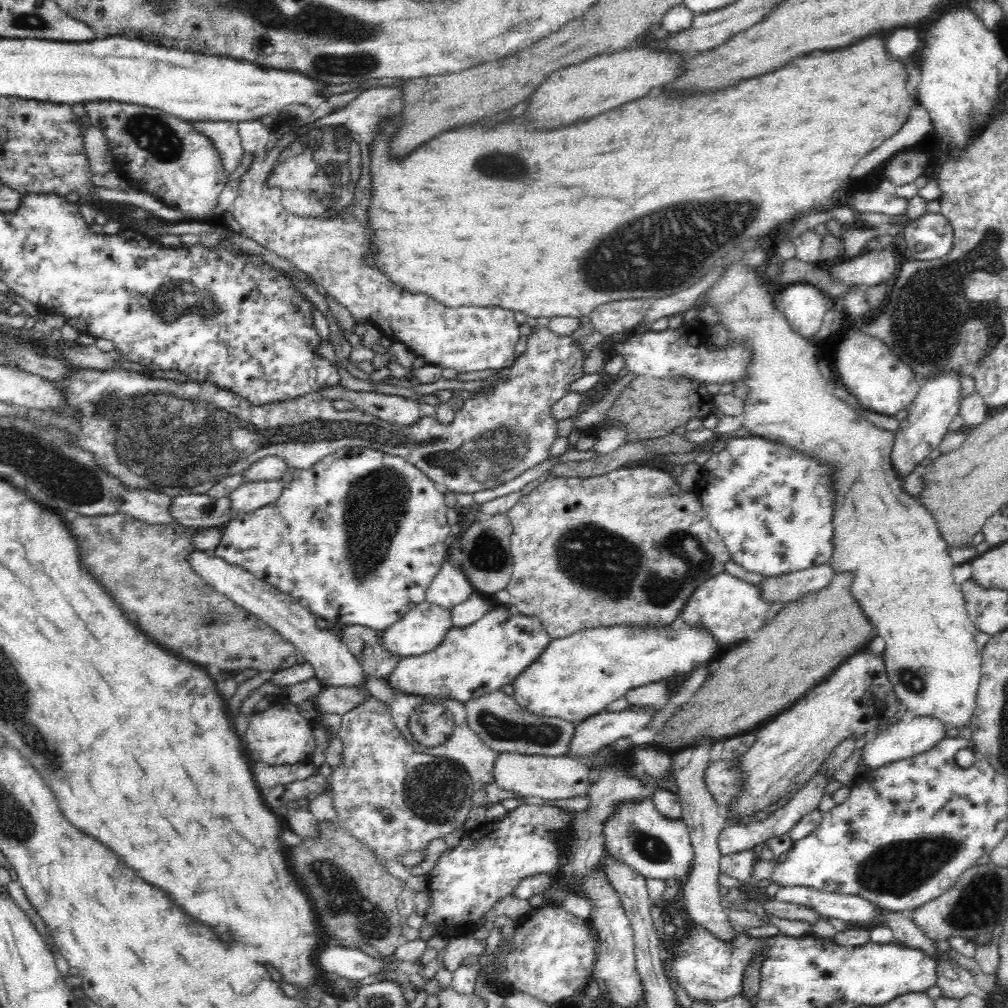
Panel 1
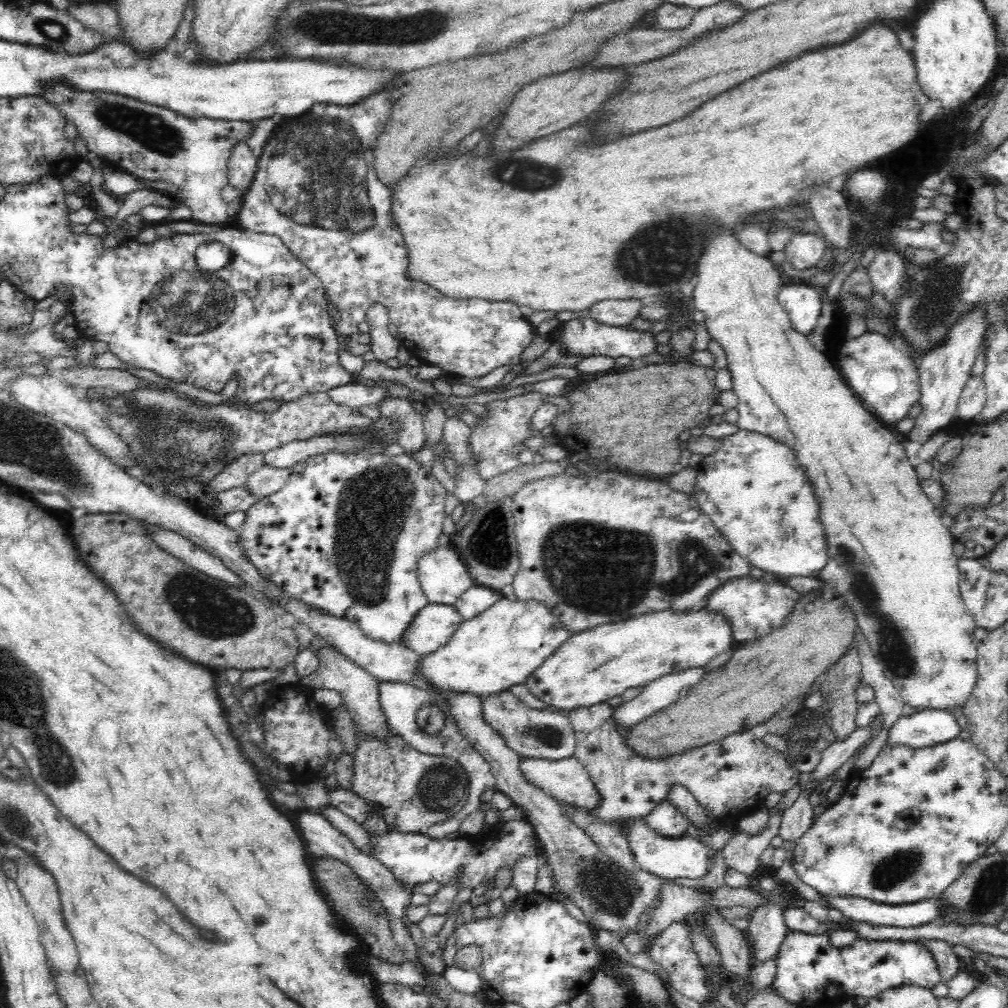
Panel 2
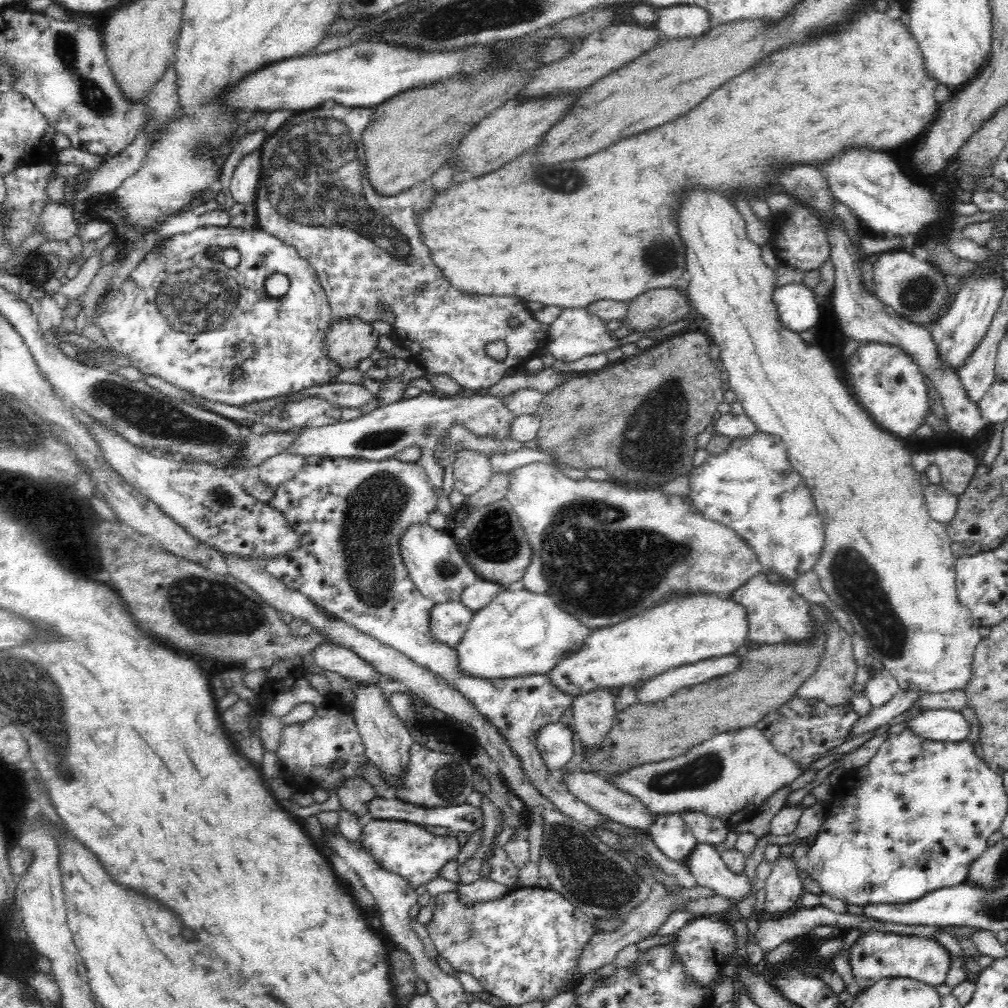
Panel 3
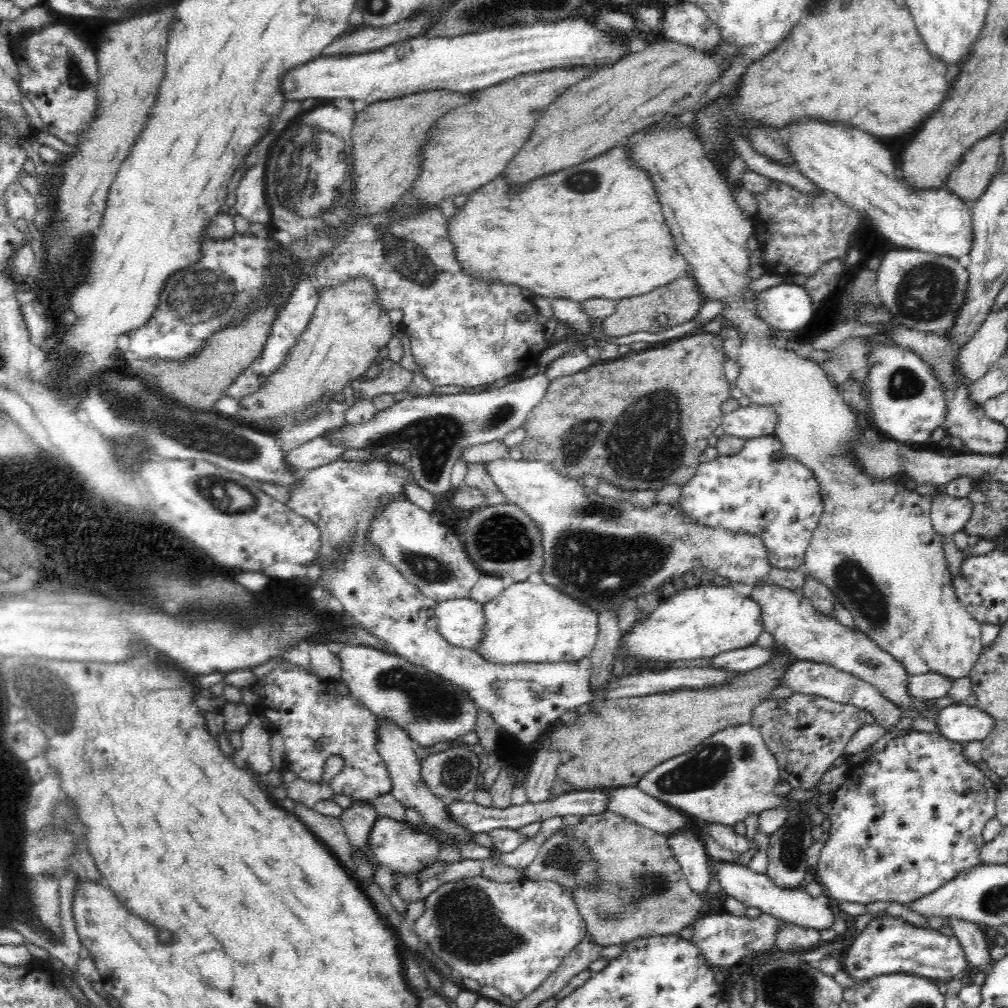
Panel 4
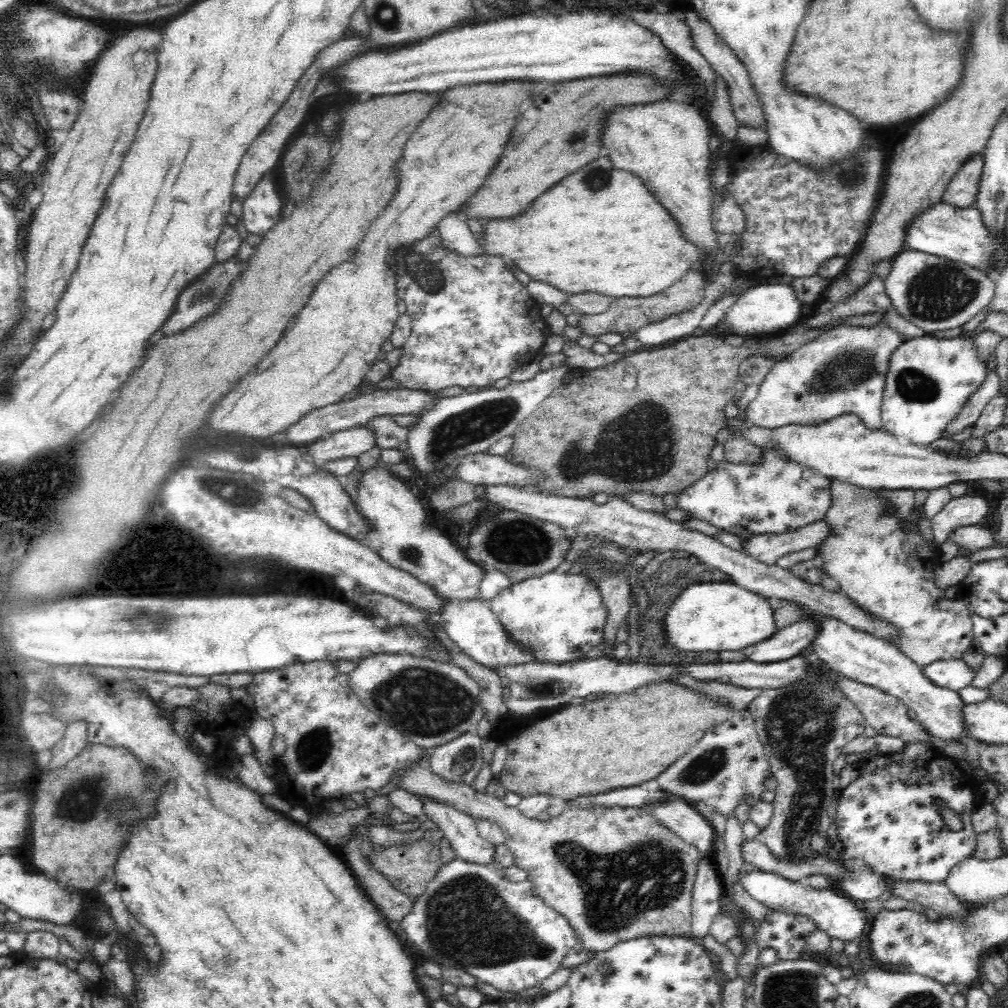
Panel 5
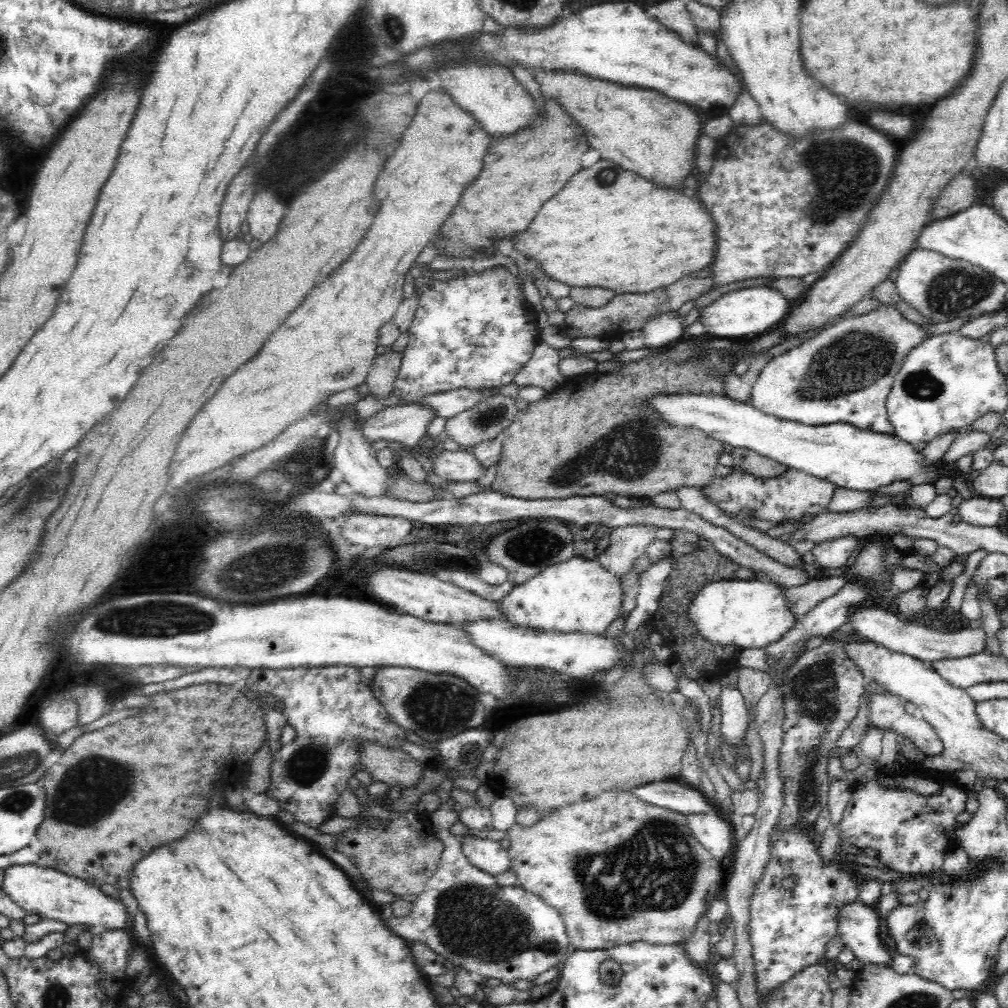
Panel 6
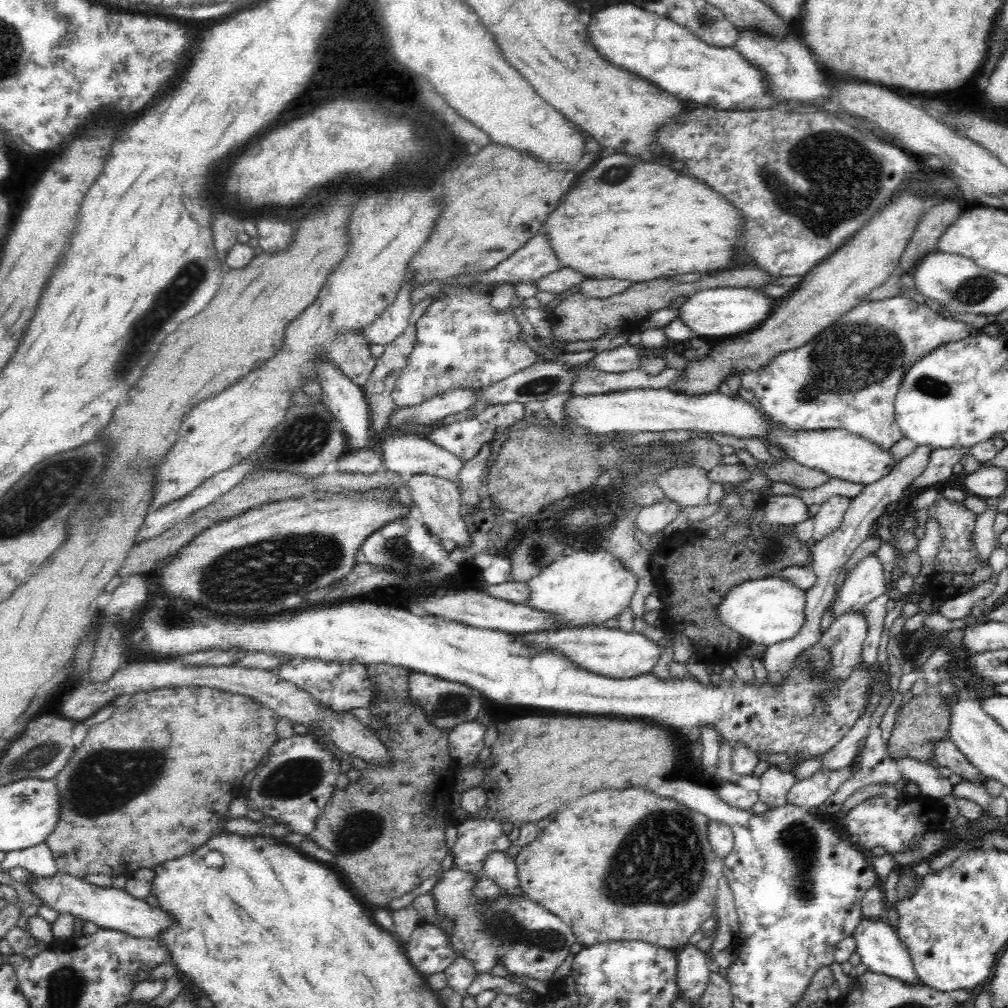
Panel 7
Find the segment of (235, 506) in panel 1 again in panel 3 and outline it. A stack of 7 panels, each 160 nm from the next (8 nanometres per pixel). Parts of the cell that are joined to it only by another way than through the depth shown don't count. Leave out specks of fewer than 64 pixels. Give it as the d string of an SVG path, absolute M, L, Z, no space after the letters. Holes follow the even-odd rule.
M286 453L275 454L261 462L257 467L258 479L273 491L282 483L291 480L303 467L304 459L300 455Z

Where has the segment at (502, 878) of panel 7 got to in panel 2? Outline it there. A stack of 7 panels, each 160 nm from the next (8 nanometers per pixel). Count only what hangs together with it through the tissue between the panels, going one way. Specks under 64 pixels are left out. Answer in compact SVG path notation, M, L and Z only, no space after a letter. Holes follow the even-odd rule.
M322 640L322 644L316 648L318 653L318 668L308 676L302 677L299 683L304 687L313 689L336 690L342 695L343 705L353 718L353 724L357 730L361 730L365 736L377 736L388 738L388 724L385 714L378 703L378 680L365 668L358 666L353 660L346 658L344 654L336 650L334 646Z

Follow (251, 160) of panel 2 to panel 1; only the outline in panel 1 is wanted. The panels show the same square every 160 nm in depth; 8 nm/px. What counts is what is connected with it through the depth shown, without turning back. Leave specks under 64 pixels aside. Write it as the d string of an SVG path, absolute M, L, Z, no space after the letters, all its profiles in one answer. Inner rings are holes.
M188 121L192 129L201 136L206 136L213 143L216 154L227 175L232 174L240 166L244 151L237 129L237 123L230 121Z

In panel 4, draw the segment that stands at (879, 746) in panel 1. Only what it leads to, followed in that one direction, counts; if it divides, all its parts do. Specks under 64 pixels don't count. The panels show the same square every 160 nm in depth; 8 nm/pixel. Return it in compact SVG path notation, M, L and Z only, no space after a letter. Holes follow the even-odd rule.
M965 703L950 704L938 710L934 724L937 734L960 743L982 741L994 728L994 721L986 711L978 709L977 706L969 707Z

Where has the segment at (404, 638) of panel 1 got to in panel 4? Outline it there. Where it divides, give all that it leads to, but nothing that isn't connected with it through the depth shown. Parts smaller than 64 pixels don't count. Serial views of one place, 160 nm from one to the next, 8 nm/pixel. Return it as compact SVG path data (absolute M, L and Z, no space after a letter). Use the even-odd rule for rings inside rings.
M455 598L436 604L438 631L446 642L461 650L472 650L484 636L482 605L468 598Z

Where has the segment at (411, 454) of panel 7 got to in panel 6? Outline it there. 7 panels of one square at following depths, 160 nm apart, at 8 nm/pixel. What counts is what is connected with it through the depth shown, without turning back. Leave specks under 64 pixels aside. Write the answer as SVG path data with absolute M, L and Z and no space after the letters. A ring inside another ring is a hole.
M472 450L440 451L434 456L434 472L440 478L456 483L477 481L492 469L482 466Z

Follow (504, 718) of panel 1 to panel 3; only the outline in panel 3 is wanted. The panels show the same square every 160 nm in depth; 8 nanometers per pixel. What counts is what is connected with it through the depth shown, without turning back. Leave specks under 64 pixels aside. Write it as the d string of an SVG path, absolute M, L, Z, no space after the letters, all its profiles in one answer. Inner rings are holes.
M548 722L534 734L534 743L549 772L562 769L572 758L574 734L569 724Z

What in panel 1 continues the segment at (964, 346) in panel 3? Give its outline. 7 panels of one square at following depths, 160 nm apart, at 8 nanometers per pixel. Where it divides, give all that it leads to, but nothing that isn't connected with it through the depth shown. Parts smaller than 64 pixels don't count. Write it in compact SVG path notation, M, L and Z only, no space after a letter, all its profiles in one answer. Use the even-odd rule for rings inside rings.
M946 371L921 382L917 397L907 408L907 417L895 430L894 444L890 452L890 463L896 471L898 479L904 482L909 474L920 471L920 462L936 450L948 432L948 426L954 416L959 414L960 405L960 375L956 371Z

